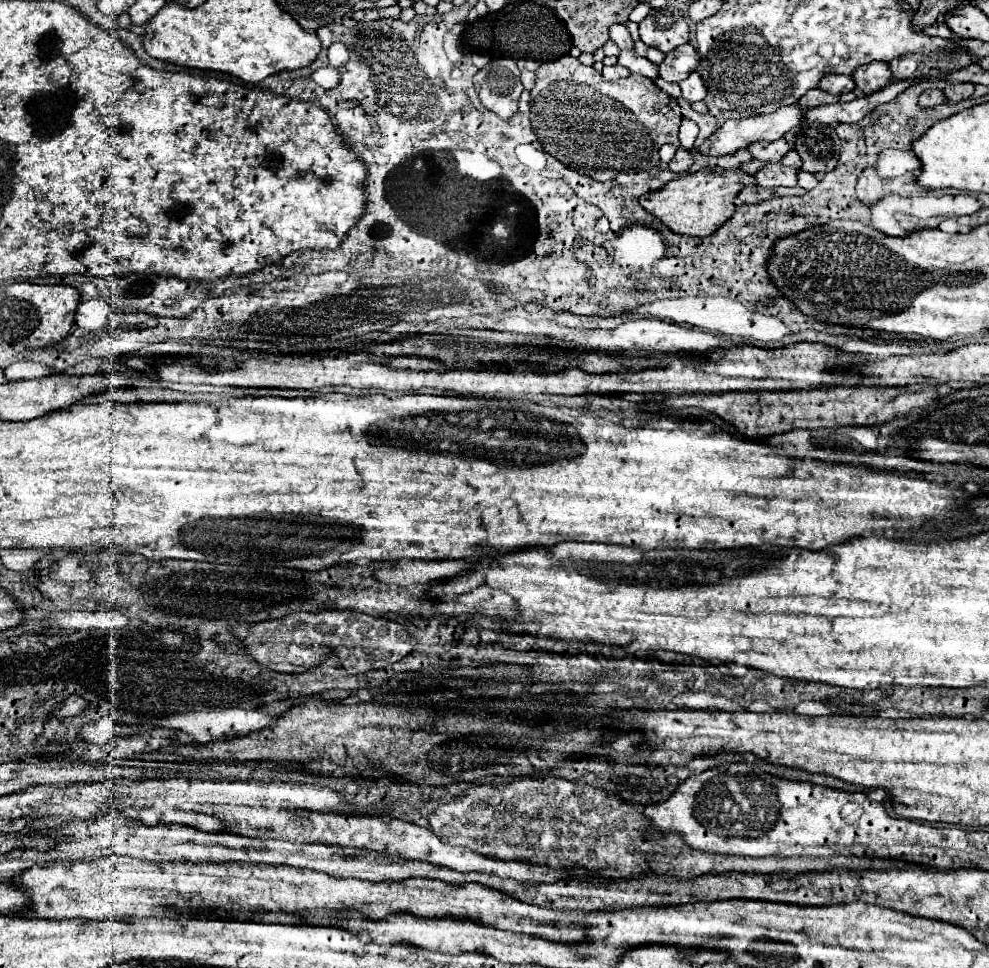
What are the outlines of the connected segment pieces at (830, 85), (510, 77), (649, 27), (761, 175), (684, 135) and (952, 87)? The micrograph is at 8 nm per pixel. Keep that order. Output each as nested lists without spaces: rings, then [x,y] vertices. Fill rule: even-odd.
[[[829,74],[819,82],[821,90],[827,90],[831,94],[841,94],[841,92],[849,92],[855,88],[855,80],[851,76],[845,74]]]
[[[495,58],[481,68],[473,84],[481,104],[501,118],[511,118],[517,112],[519,96],[523,92],[521,72],[513,58]]]
[[[669,4],[645,16],[645,20],[639,24],[639,34],[647,46],[659,48],[667,54],[673,48],[689,42],[689,24],[685,14],[677,6]]]
[[[763,162],[763,168],[753,176],[763,188],[797,186],[797,170],[793,170],[791,166],[783,166],[781,162]]]
[[[683,118],[681,120],[681,128],[679,128],[679,140],[681,140],[681,148],[693,148],[695,144],[695,138],[697,138],[697,124],[693,120],[687,120]]]
[[[965,82],[965,84],[947,84],[943,92],[945,92],[949,102],[959,102],[959,100],[965,100],[973,94],[973,84],[969,84],[969,82]]]

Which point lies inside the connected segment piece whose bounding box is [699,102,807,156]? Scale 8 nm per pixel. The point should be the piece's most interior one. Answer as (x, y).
(734, 134)

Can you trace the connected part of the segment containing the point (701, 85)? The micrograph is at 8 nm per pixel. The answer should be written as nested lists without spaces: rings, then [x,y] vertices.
[[[691,72],[689,78],[685,78],[685,80],[679,82],[679,86],[681,86],[681,98],[685,98],[689,104],[703,100],[705,94],[707,94],[705,82],[701,80],[699,72]]]

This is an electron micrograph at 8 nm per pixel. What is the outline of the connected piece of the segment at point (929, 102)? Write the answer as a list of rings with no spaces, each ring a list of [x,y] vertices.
[[[939,88],[925,90],[925,92],[919,96],[919,106],[923,106],[923,108],[931,108],[931,106],[937,106],[937,104],[941,104],[941,102],[945,102],[945,96],[943,96],[943,92],[941,92]]]

